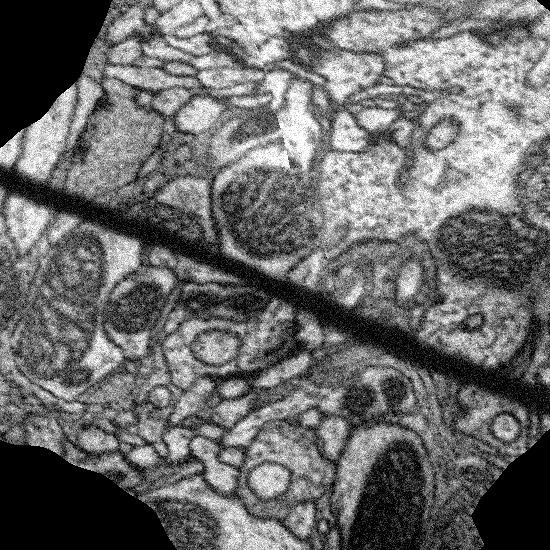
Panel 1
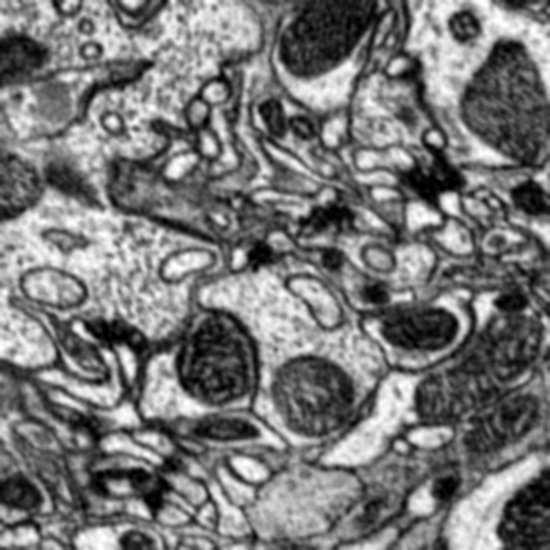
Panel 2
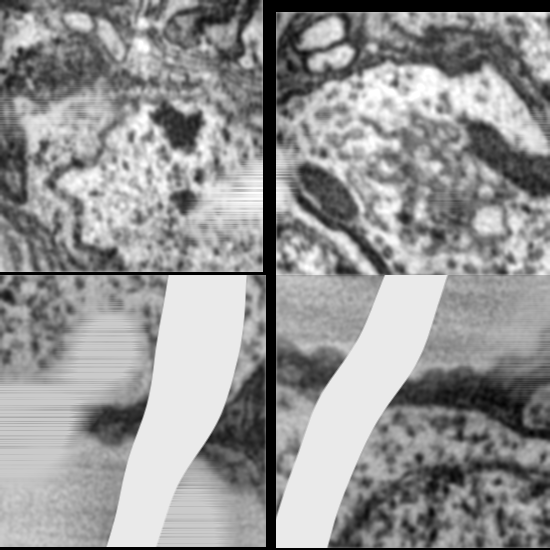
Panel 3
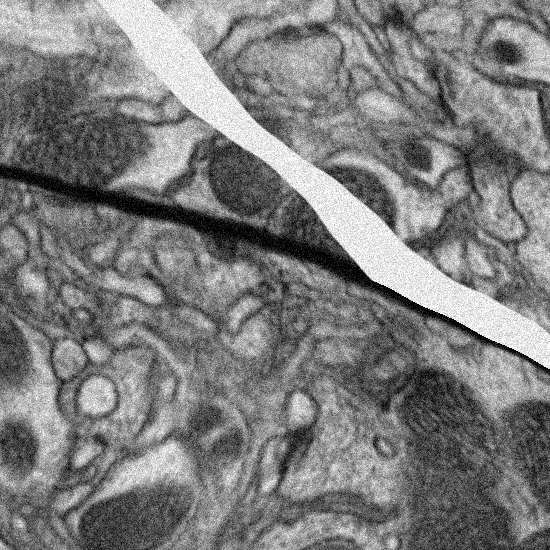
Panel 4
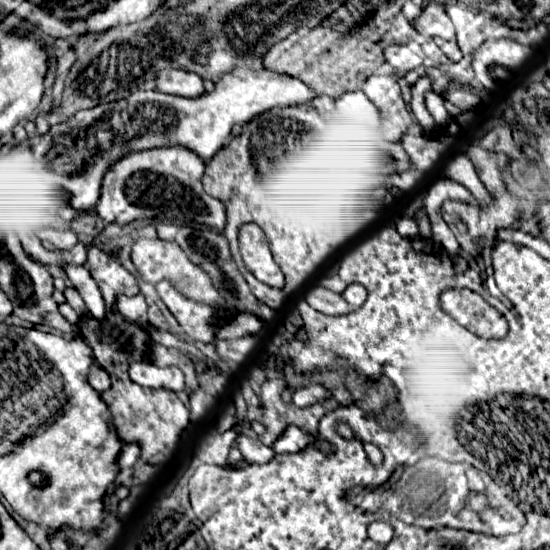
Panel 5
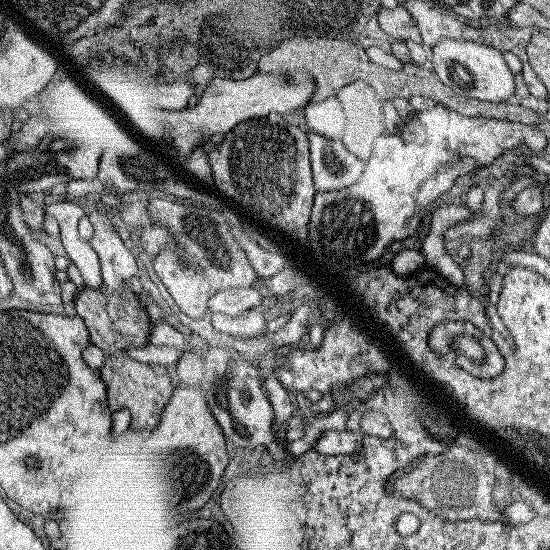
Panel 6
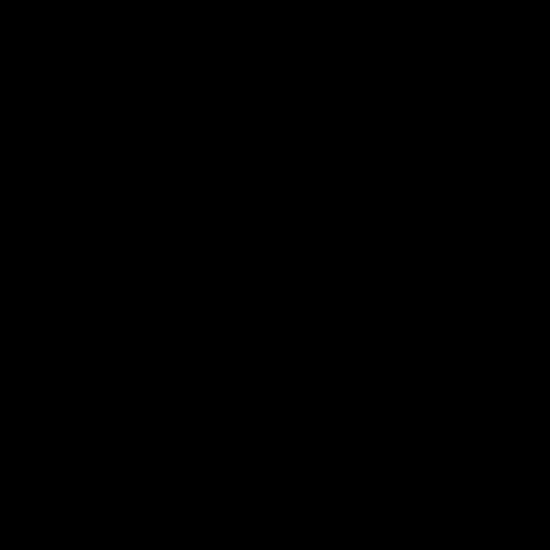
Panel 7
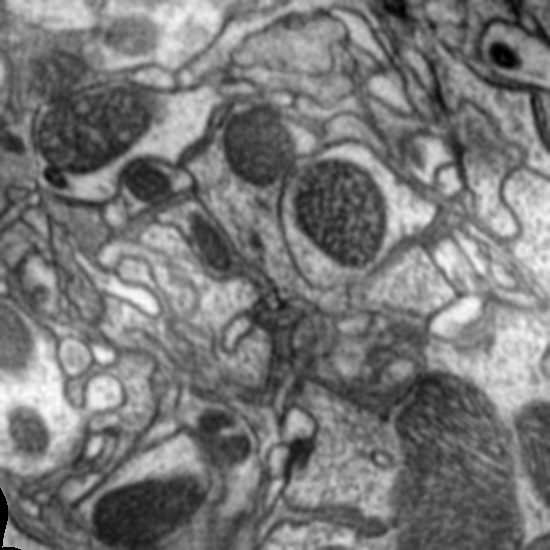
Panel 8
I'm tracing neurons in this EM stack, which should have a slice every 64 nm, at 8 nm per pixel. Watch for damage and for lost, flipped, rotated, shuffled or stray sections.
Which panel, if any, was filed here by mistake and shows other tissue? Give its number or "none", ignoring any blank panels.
3

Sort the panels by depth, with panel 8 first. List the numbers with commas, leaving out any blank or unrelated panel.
8, 4, 1, 2, 5, 6

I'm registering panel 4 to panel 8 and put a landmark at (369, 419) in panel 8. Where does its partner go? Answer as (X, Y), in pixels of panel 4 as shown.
(372, 404)

